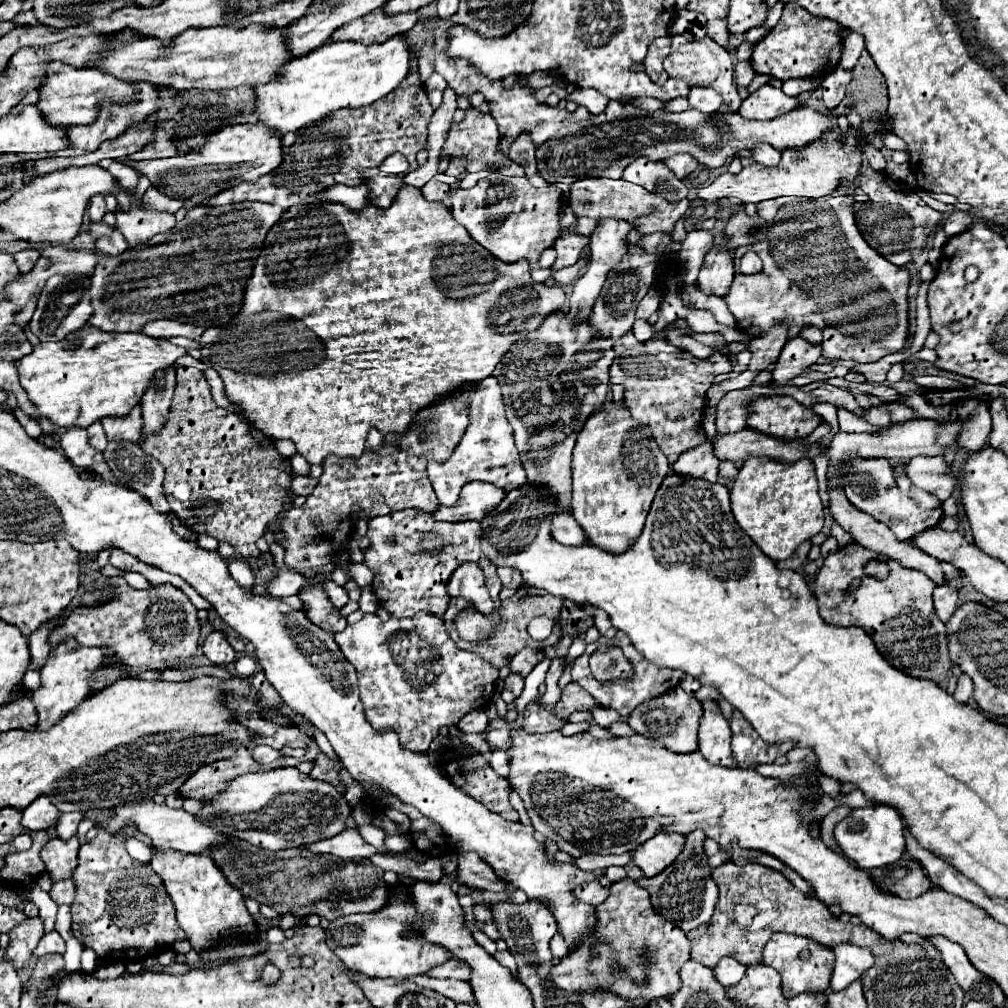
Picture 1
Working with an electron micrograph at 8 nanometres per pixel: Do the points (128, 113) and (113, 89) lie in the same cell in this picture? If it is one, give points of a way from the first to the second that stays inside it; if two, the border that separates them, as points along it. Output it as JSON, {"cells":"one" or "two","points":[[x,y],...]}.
{"cells":"two","points":[[68,127],[95,122],[101,111],[101,104],[105,100],[109,99],[114,103],[136,102],[138,94],[134,83]]}

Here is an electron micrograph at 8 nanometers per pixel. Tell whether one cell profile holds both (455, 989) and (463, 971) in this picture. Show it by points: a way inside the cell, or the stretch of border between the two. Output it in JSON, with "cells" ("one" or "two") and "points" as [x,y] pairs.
{"cells":"two","points":[[428,975],[433,978],[457,979],[468,981]]}

